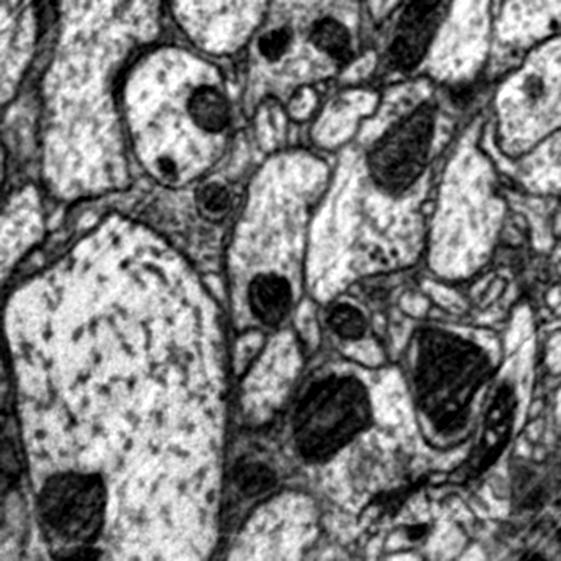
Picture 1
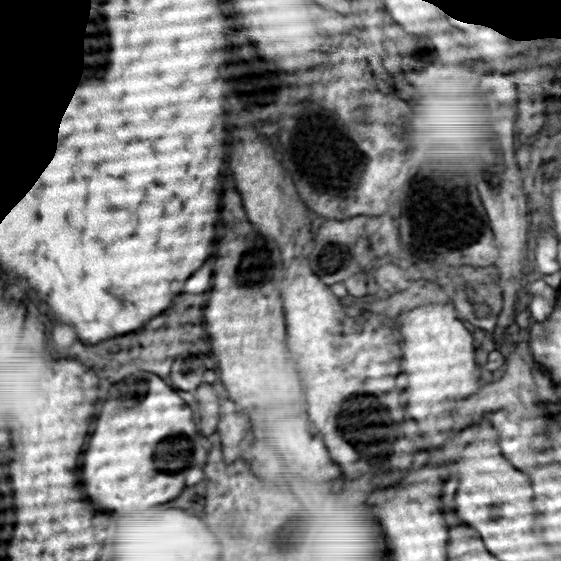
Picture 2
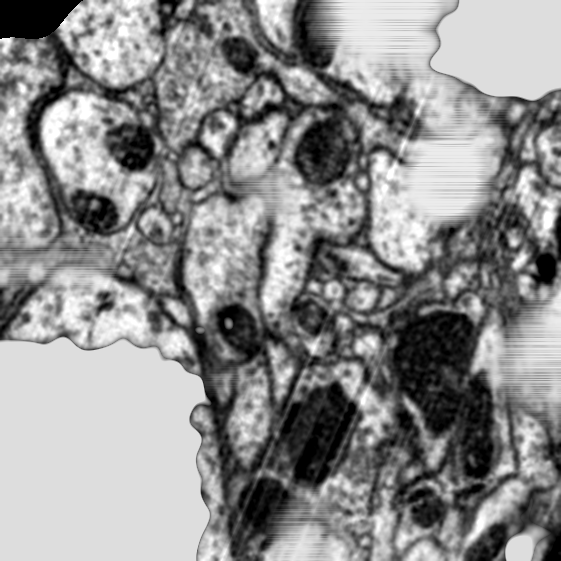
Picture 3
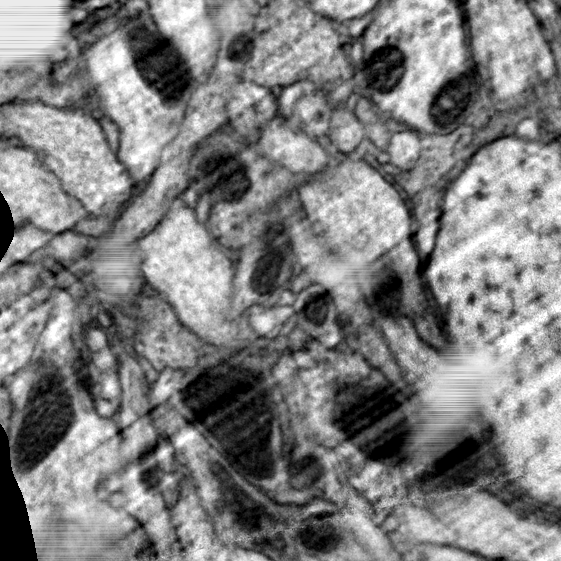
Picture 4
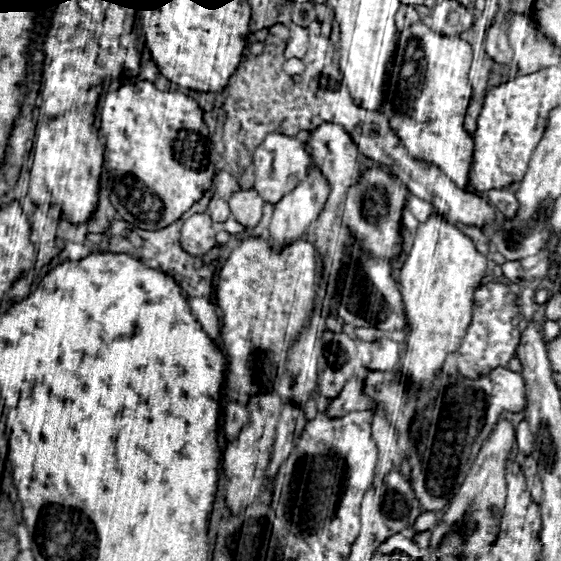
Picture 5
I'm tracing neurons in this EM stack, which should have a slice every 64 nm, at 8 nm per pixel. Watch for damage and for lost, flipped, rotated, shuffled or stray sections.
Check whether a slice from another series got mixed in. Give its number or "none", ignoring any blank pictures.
none

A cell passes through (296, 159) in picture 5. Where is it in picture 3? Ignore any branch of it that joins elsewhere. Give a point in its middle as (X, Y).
(219, 128)

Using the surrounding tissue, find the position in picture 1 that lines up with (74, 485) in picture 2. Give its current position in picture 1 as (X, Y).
(112, 67)

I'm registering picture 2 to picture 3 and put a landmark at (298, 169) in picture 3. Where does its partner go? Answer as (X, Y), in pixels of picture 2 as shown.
(335, 408)

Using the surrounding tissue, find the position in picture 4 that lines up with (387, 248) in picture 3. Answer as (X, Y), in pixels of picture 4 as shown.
(213, 289)

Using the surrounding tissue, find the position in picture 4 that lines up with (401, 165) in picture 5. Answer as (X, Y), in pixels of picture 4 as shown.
(193, 151)

